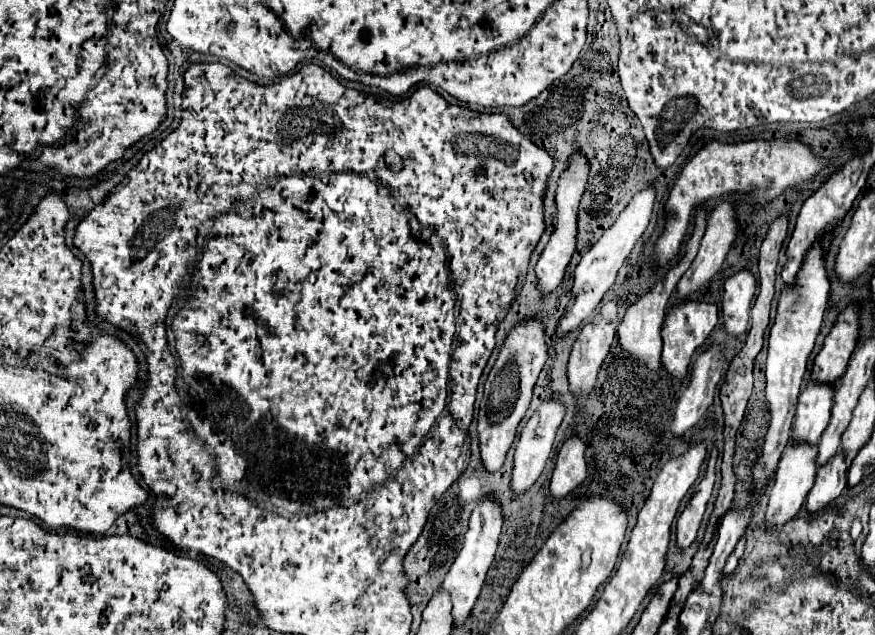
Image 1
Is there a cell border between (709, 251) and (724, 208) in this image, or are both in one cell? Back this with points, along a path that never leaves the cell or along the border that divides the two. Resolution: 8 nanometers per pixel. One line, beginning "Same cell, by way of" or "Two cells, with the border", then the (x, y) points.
Same cell, by way of (720, 242)

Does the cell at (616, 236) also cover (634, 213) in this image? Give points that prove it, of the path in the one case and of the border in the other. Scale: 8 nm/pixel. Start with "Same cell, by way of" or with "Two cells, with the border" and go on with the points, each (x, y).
Same cell, by way of (627, 225)

